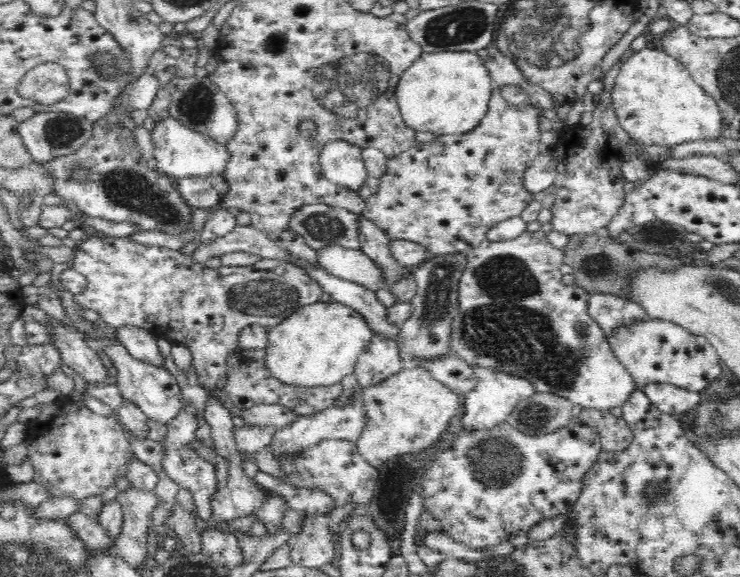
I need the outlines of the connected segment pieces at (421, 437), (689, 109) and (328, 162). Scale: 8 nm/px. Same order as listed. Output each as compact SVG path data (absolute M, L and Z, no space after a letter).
M421 365L404 368L380 382L364 386L359 399L365 419L356 440L357 447L360 454L377 468L386 466L389 458L418 453L433 443L438 444L460 406L458 394Z
M645 47L622 60L611 98L620 125L632 139L642 145L674 146L693 140L722 140L724 138L723 113L718 107L718 102L698 85L678 59L664 53L661 49Z
M344 141L326 143L319 155L325 177L350 190L364 185L367 171L361 149Z

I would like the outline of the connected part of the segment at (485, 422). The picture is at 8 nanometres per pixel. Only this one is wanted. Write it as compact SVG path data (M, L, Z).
M472 362L468 367L471 368L472 382L470 390L465 393L465 412L461 418L465 426L491 426L492 423L504 422L520 398L537 391L537 385L526 376L502 371L497 366L482 366L480 362Z

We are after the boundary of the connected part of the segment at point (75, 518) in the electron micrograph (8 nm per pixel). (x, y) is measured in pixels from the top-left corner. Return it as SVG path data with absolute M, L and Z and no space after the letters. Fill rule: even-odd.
M80 511L62 519L62 525L70 529L74 539L78 539L85 547L92 548L92 553L102 553L103 548L113 546L112 541L104 535L98 521L86 517Z

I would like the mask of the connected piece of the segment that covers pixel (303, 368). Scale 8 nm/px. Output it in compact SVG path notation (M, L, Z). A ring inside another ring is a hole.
M318 301L302 306L287 315L282 322L266 327L266 344L263 347L262 362L267 374L282 384L306 388L335 385L345 376L355 373L358 357L370 342L372 332L360 313L337 302Z

